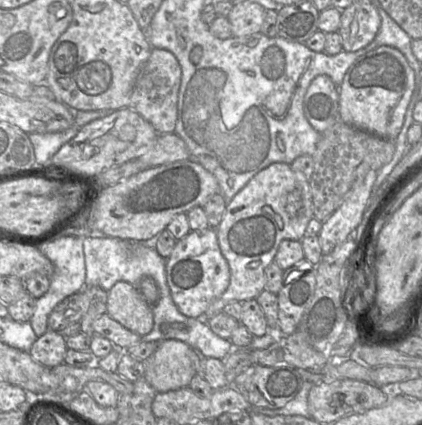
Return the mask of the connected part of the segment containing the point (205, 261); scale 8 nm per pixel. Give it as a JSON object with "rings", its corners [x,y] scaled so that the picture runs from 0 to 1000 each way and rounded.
{"rings":[[[512,536],[453,541],[417,569],[393,609],[393,659],[424,732],[443,746],[479,751],[493,722],[533,687],[545,666],[543,621],[521,588]]]}

